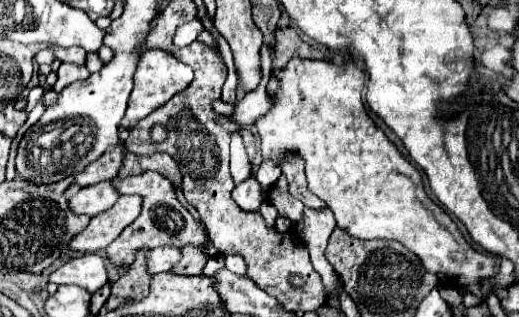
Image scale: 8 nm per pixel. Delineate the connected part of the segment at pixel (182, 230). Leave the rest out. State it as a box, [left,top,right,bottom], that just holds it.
[106,171,208,267]

